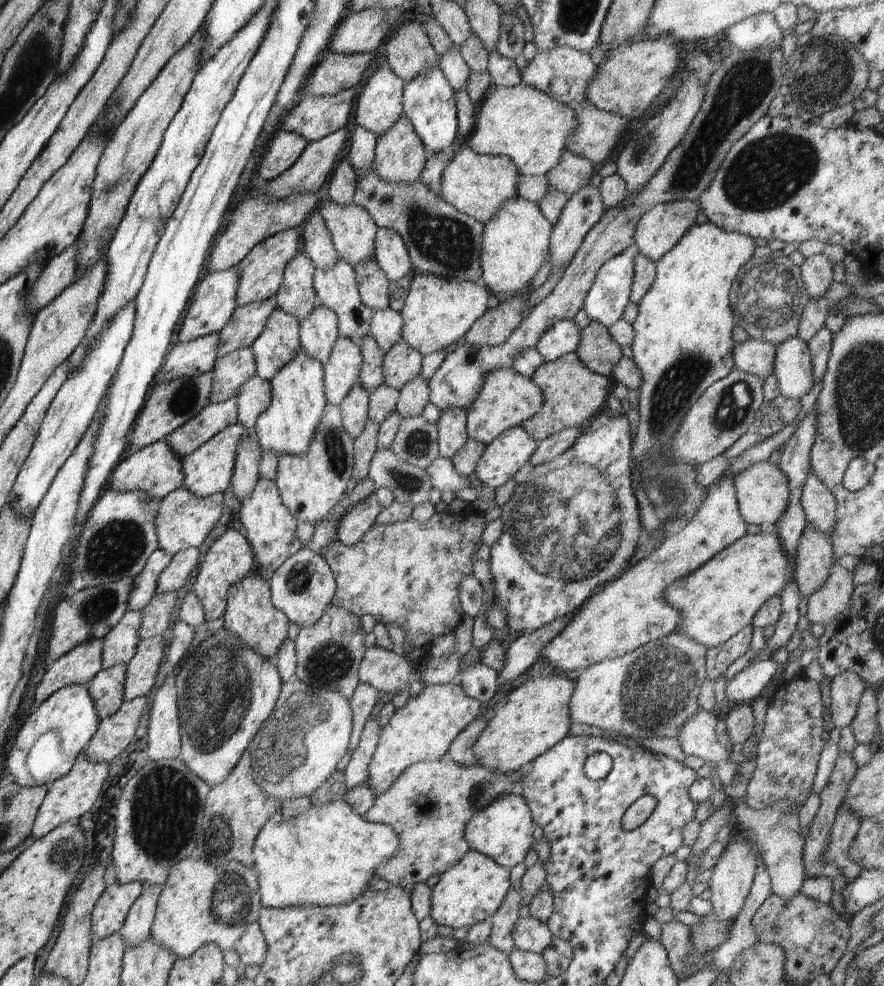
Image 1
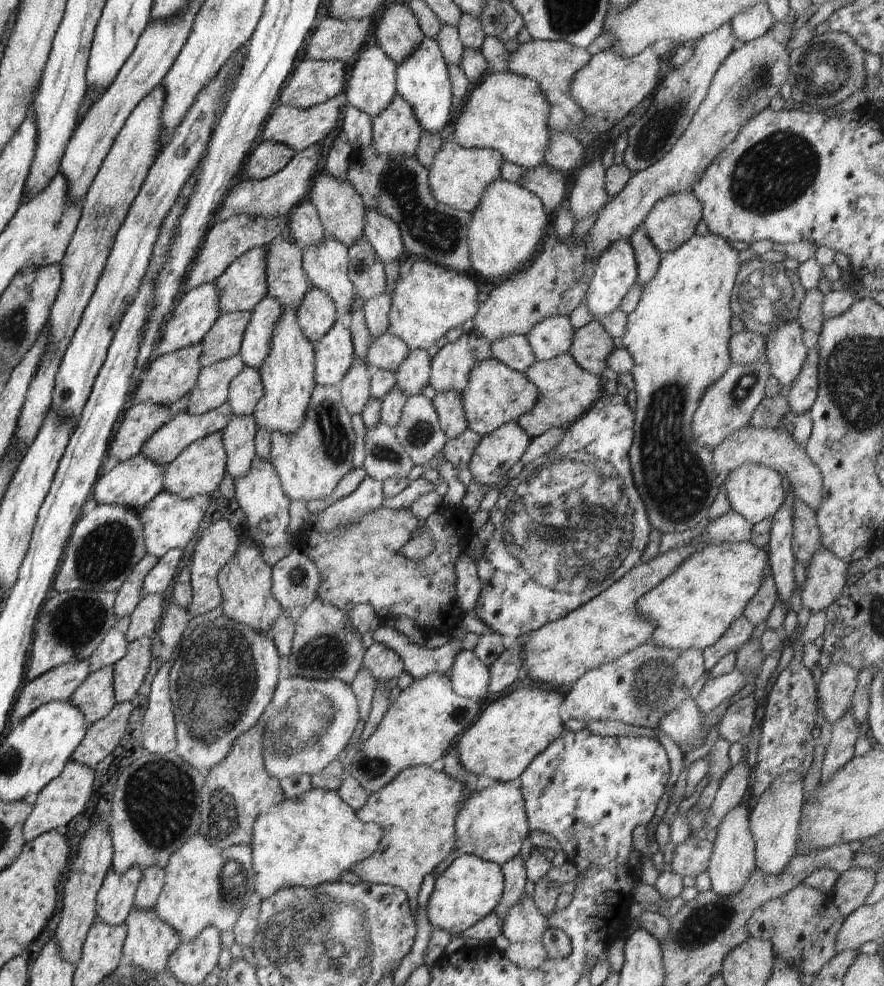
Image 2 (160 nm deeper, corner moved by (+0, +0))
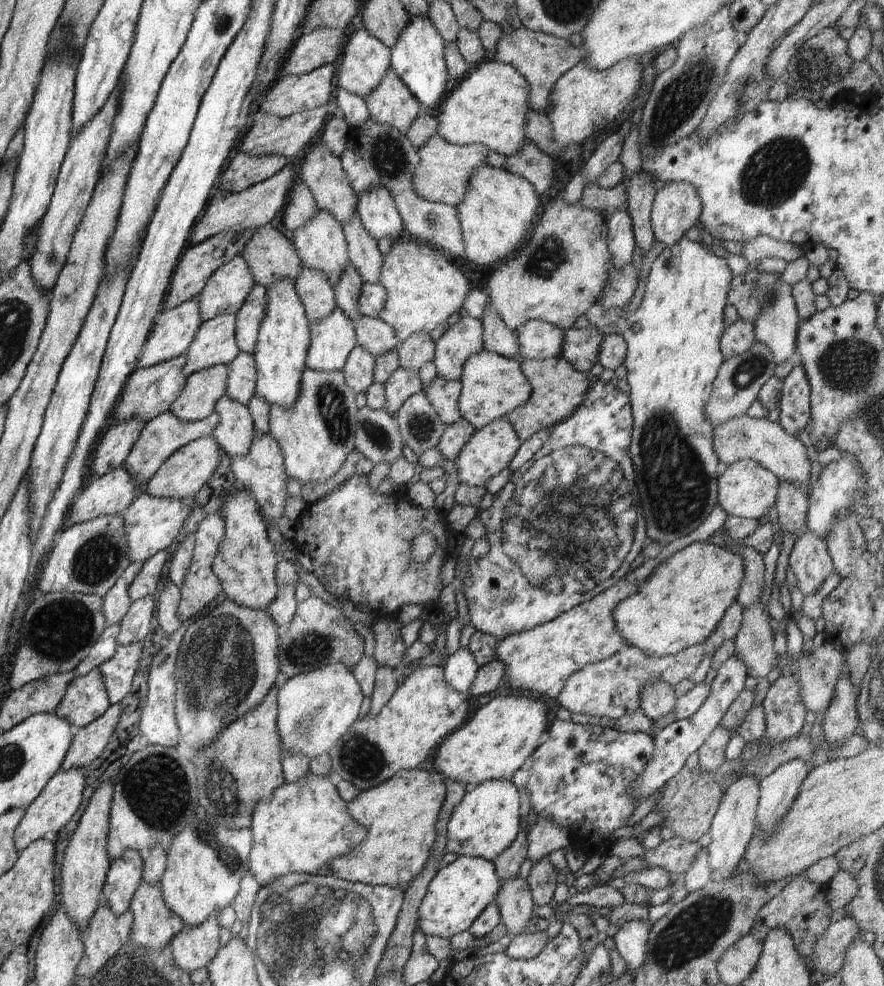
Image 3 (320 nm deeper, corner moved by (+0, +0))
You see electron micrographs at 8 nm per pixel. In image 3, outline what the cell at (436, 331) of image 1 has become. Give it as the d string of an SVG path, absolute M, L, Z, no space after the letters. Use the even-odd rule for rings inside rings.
M405 235L393 241L390 253L383 255L380 285L386 290L388 296L379 318L391 328L394 328L396 338L400 340L401 344L416 332L426 332L430 336L438 325L440 328L451 315L464 308L465 298L471 290L468 280L456 268L451 259L446 260L442 252L436 250L433 246L418 243Z

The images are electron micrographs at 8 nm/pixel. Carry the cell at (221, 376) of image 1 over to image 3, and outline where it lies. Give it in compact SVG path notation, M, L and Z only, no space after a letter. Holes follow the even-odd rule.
M215 365L187 377L182 394L169 412L182 422L197 422L211 416L216 402L227 392L228 365Z

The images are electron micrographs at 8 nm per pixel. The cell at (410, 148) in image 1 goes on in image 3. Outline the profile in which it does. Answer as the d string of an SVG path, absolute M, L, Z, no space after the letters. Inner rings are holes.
M392 69L386 72L382 84L378 84L378 88L374 88L374 92L370 92L363 100L370 119L388 124L400 134L406 134L414 120L424 113L421 104Z

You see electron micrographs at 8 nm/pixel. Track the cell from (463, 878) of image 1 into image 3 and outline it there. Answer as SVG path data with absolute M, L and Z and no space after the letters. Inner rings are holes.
M458 856L452 864L437 871L428 886L426 896L418 910L418 928L425 936L451 939L453 935L468 931L478 916L496 902L501 879L492 861L484 858Z

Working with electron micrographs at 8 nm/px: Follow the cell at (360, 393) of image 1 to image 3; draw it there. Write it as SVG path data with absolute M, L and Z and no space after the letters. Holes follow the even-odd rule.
M357 345L350 352L342 370L344 380L355 396L368 391L372 386L374 370L375 357L370 352L366 352L362 346Z

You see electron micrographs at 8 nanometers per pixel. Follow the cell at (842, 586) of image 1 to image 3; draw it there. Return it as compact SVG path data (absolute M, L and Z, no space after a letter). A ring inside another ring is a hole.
M809 530L804 532L804 536L795 541L789 570L794 572L797 588L802 595L810 596L818 592L822 582L826 582L830 574L836 573L827 542Z

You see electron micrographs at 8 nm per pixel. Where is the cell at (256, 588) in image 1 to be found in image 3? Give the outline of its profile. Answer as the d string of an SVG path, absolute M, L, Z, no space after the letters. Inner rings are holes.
M237 486L236 494L224 498L222 518L225 521L225 536L214 558L213 572L228 600L250 610L267 612L278 596L275 582L278 560L274 544L269 540L267 522L258 514L254 498L246 488Z

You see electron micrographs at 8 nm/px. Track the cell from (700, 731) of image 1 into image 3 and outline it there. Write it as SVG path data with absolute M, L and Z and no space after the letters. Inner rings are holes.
M646 684L640 692L640 709L654 722L676 710L674 706L678 706L678 696L668 684Z

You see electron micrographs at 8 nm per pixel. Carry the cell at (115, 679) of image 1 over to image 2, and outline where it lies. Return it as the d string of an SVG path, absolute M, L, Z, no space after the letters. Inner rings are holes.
M112 667L101 668L90 673L69 698L69 701L82 712L89 725L108 716L117 703L114 698L113 678Z

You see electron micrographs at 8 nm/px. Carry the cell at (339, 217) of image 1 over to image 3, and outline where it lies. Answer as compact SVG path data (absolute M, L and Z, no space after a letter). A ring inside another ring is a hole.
M318 144L316 148L312 148L304 156L302 166L300 166L302 172L300 172L298 177L304 182L308 190L310 190L318 211L330 212L330 216L334 216L334 220L338 220L338 224L344 226L356 214L358 195L354 193L340 160L341 158L334 156L324 144Z

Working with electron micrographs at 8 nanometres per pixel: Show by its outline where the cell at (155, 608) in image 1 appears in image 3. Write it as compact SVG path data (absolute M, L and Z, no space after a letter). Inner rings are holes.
M153 596L132 601L130 610L119 623L120 634L117 638L117 645L130 645L145 640L152 627L152 612L156 606L154 603Z

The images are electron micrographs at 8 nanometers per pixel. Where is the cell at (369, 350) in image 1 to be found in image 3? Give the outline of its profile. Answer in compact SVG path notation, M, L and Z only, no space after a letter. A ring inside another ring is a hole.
M348 264L340 282L336 284L336 303L350 320L355 323L358 318L361 318L358 300L362 292L362 278L352 264Z

